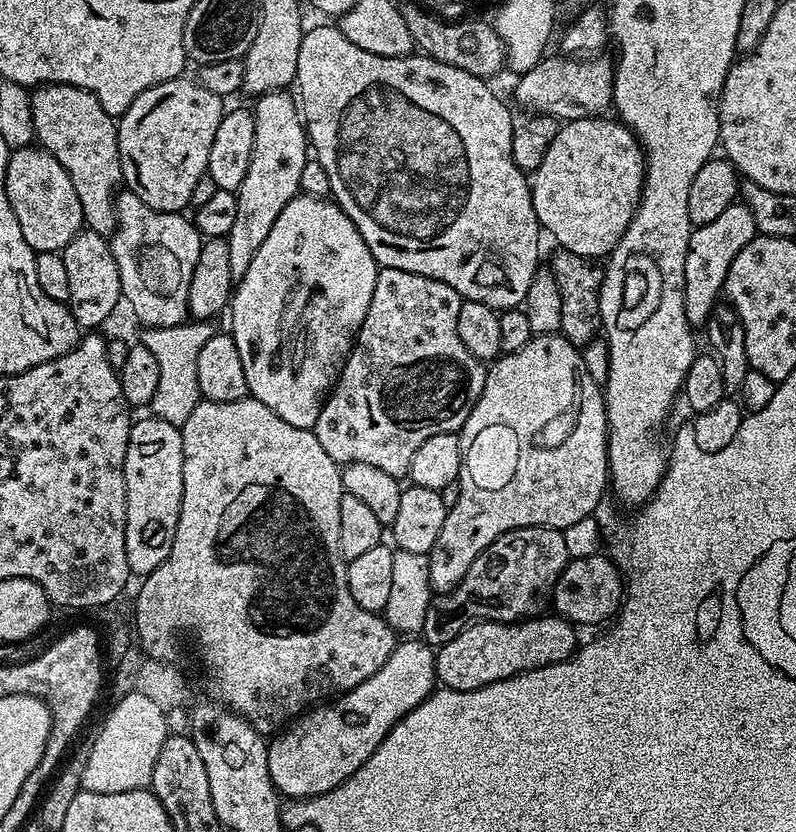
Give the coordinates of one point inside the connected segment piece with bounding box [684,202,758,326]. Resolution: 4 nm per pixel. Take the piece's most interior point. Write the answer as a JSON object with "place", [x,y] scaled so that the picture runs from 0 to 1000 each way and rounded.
{"place":[896,294]}

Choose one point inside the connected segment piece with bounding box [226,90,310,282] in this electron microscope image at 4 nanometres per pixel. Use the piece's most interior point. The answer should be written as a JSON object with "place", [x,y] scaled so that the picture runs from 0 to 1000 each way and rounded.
{"place":[353,179]}

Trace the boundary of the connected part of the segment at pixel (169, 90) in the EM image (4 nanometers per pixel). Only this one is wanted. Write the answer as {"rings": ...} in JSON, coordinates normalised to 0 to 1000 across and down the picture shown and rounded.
{"rings":[[[222,94],[178,108],[148,142],[148,185],[153,221],[183,248],[230,256],[241,243],[249,214],[261,206],[264,175],[284,133],[283,121],[245,95]]]}

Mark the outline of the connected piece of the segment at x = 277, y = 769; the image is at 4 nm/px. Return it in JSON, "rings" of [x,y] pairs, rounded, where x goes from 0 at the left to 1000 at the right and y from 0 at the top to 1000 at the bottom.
{"rings":[[[528,767],[504,768],[475,810],[465,810],[460,820],[431,837],[388,850],[340,886],[337,919],[347,951],[357,959],[386,962],[433,941],[475,901],[494,873],[526,849],[549,822],[544,775]]]}

